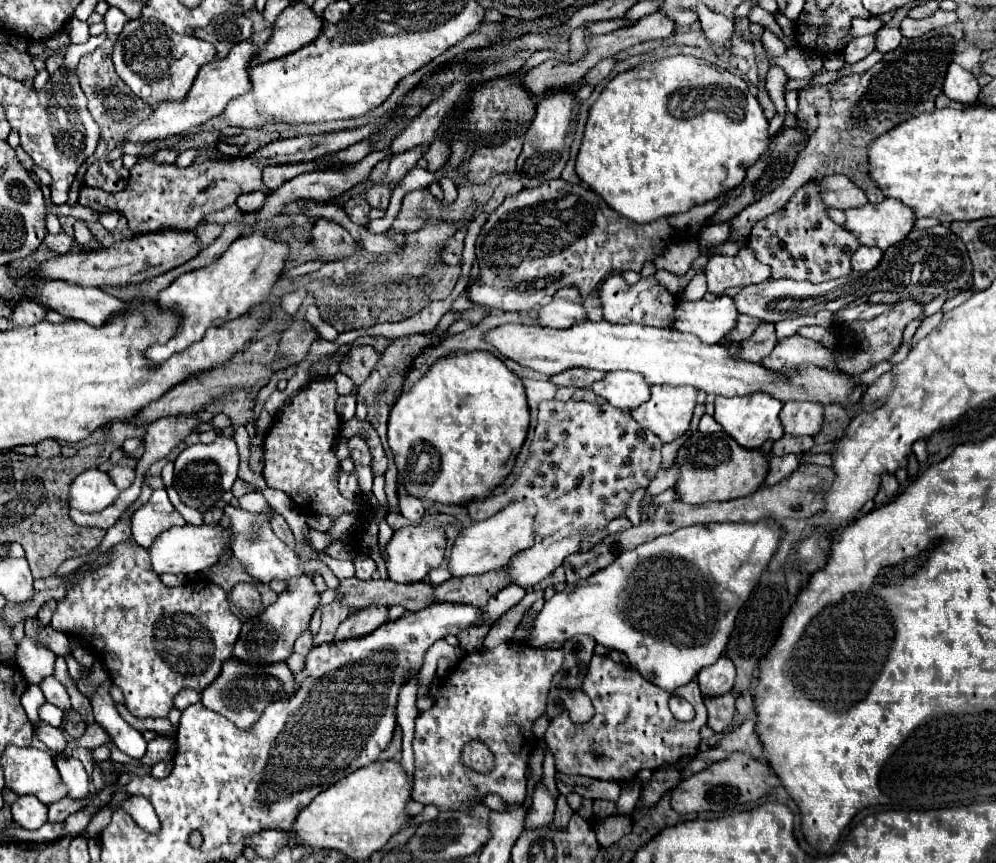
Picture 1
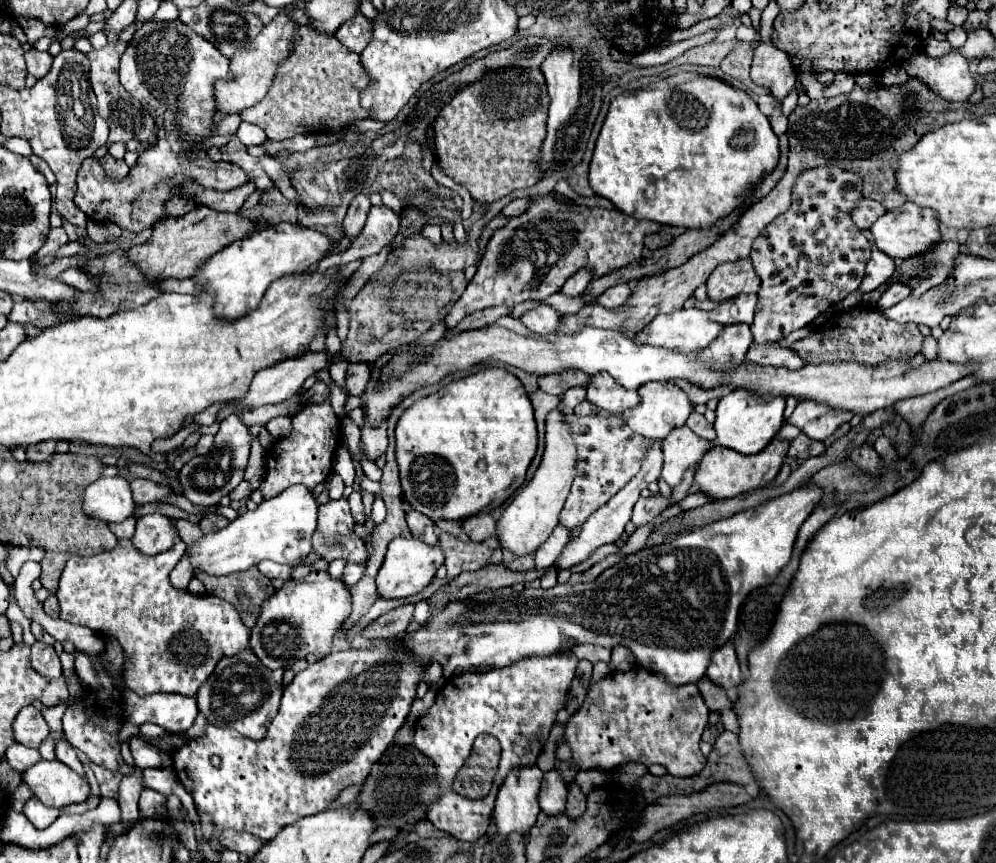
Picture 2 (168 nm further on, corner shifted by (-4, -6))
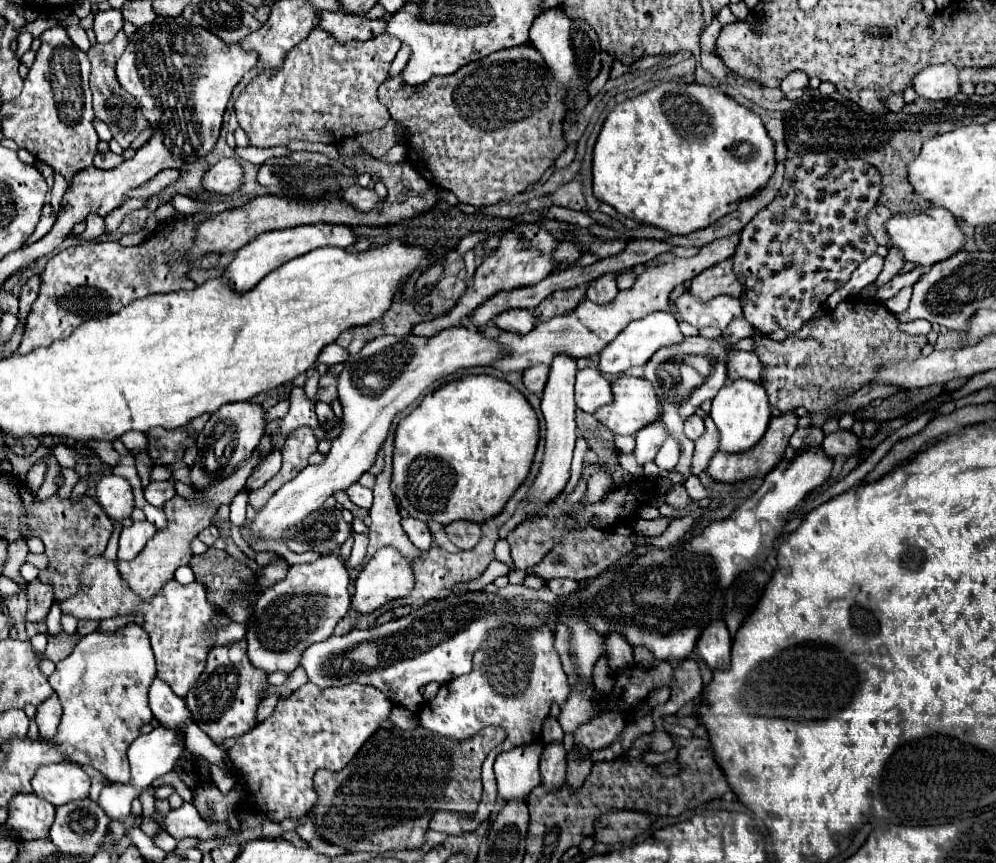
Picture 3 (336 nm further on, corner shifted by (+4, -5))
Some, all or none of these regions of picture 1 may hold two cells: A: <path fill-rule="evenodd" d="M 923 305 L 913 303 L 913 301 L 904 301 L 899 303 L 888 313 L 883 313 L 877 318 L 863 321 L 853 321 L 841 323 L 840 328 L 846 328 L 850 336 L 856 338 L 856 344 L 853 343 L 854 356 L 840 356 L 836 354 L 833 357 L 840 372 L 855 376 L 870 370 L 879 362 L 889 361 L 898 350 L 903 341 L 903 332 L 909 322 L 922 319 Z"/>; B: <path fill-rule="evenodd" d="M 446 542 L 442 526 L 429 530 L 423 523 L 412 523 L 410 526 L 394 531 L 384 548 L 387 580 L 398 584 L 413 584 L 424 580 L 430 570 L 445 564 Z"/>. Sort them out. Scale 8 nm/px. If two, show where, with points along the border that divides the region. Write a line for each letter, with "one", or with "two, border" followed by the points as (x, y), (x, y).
A: one
B: one

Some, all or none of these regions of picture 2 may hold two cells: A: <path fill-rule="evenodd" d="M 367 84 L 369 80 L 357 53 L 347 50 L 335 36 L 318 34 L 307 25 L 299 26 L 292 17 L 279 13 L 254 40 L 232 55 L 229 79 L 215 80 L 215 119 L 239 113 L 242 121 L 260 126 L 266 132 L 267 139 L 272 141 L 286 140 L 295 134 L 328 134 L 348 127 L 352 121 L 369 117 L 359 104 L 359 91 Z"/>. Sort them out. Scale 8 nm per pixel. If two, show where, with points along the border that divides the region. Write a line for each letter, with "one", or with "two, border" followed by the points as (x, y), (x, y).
A: two, border (297, 25), (292, 33), (292, 47), (276, 66), (266, 93), (255, 104), (238, 112)

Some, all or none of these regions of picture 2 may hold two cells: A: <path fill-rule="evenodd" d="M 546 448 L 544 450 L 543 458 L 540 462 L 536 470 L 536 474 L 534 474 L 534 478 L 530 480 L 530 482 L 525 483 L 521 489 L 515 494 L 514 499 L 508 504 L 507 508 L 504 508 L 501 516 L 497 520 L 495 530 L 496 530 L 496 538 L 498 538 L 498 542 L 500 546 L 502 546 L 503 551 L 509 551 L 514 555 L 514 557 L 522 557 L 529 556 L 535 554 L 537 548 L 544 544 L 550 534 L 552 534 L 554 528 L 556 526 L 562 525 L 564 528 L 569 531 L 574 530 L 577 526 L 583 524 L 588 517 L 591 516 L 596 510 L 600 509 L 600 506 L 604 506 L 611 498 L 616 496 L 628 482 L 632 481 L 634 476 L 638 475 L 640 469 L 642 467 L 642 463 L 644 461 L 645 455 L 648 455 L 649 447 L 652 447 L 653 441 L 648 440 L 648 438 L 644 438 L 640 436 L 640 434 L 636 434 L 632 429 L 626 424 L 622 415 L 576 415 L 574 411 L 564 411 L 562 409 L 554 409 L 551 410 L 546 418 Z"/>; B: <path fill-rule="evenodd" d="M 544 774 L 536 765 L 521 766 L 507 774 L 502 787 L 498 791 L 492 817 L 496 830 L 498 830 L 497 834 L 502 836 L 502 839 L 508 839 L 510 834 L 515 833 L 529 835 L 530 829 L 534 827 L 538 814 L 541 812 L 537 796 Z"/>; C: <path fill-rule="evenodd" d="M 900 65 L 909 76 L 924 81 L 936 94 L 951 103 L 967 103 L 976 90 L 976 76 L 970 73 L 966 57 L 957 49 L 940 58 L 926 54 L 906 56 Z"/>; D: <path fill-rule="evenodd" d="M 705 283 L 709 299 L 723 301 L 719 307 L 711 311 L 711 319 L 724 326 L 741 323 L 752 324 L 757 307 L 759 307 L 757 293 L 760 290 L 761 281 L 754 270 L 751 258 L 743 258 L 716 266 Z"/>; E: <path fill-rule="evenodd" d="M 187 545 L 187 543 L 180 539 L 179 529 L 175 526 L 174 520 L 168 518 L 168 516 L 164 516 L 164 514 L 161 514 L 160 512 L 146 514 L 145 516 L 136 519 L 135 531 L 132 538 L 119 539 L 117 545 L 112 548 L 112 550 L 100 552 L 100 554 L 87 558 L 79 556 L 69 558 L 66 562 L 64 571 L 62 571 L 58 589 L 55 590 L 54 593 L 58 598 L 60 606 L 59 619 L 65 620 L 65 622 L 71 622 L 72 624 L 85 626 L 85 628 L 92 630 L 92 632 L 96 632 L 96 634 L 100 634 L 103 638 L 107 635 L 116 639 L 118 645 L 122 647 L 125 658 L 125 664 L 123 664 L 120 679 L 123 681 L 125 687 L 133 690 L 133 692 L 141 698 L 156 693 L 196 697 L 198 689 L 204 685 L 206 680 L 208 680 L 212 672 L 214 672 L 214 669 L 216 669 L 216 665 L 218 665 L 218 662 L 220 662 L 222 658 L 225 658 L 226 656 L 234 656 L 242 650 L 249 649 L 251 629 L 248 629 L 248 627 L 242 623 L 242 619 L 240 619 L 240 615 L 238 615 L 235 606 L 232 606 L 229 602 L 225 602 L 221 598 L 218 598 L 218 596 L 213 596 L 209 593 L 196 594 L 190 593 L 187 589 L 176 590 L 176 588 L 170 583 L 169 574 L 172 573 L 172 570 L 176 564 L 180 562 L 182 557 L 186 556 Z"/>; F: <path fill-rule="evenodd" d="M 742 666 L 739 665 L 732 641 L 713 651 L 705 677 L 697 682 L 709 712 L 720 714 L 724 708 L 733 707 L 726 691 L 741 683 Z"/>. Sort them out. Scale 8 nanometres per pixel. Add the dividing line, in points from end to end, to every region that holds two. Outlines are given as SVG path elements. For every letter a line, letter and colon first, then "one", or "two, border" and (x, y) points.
A: two, border (564, 411), (562, 415), (570, 431), (576, 456), (573, 479), (558, 514), (559, 524)
B: one
C: one
D: two, border (756, 294), (737, 293), (723, 301)
E: two, border (179, 537), (169, 549), (151, 555), (142, 553), (131, 543), (131, 539)
F: two, border (704, 677), (707, 677), (725, 691)

